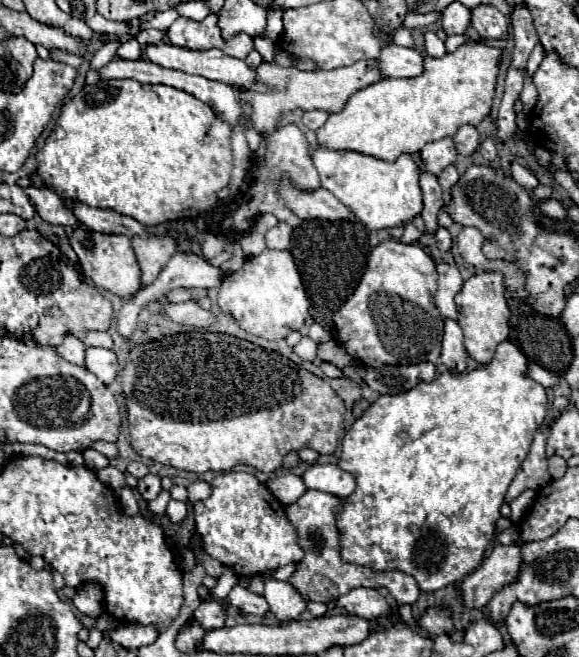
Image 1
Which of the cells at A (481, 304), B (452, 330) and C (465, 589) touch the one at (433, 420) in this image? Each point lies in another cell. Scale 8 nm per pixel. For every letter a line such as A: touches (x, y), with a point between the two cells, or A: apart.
A: touches (495, 352)
B: touches (457, 372)
C: touches (469, 572)

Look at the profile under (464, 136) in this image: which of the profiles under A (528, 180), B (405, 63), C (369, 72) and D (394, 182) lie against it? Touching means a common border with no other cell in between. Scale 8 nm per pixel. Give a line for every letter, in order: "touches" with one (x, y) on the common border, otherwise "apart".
A: apart
B: apart
C: apart
D: apart

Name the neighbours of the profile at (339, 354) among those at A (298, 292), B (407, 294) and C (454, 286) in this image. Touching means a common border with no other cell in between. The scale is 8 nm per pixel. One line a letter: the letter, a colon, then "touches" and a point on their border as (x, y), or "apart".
A: apart
B: touches (344, 349)
C: apart

